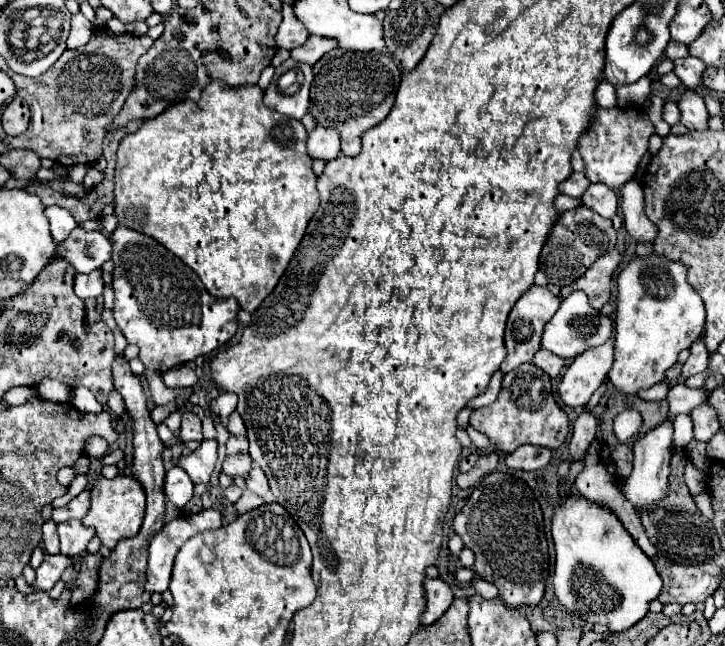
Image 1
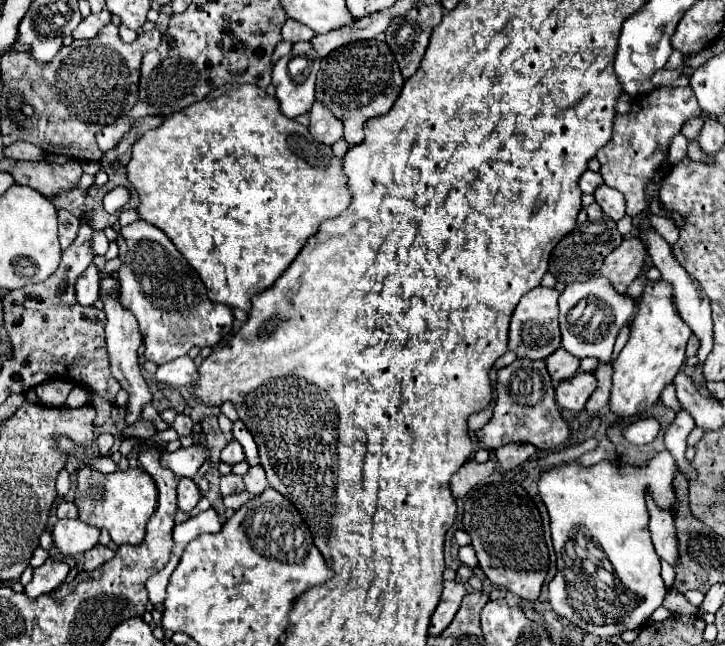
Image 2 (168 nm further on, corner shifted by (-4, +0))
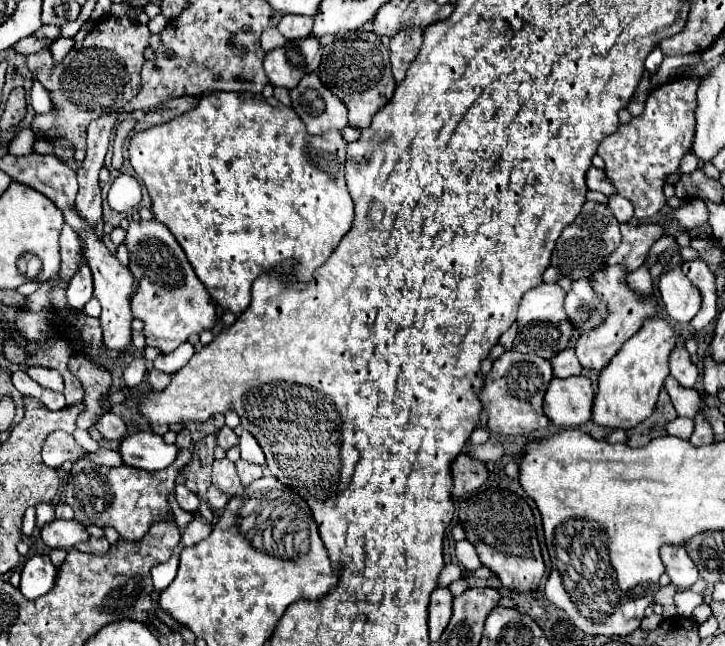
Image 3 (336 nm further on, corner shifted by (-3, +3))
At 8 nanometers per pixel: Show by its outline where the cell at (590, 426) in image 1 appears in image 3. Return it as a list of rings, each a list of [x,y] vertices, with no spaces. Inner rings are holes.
[[[618,265],[614,269],[604,267],[602,271],[594,273],[592,285],[598,291],[598,295],[608,303],[610,315],[606,321],[602,321],[598,325],[598,329],[594,329],[594,333],[588,333],[588,337],[580,337],[576,341],[576,355],[584,369],[594,369],[594,373],[600,373],[612,361],[612,357],[622,349],[622,345],[634,333],[638,333],[644,319],[650,315],[656,315],[656,303],[654,303],[654,299],[638,301],[638,297],[634,297],[634,293],[630,293],[630,289],[626,287],[626,269],[622,269]]]

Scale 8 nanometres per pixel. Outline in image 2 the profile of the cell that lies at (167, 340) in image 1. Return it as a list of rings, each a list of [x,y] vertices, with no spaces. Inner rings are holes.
[[[139,220],[121,228],[117,244],[119,258],[123,262],[117,272],[121,300],[139,322],[147,360],[161,366],[185,356],[193,346],[215,346],[225,334],[231,332],[231,310],[223,304],[213,304],[207,298],[205,284],[163,230]]]

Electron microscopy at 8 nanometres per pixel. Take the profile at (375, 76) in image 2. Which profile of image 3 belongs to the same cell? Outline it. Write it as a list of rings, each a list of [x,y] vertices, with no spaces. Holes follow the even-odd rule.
[[[348,31],[346,35],[324,35],[322,39],[322,65],[318,67],[320,81],[326,81],[326,87],[348,107],[348,125],[354,129],[366,129],[378,109],[382,109],[396,89],[396,81],[390,71],[390,59],[388,49],[382,45],[380,39],[374,39],[374,33],[364,31]]]

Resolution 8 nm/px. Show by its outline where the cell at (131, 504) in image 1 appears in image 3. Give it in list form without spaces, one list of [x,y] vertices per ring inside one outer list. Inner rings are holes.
[[[180,450],[174,465],[164,471],[144,471],[128,465],[122,467],[98,467],[92,461],[76,461],[68,475],[66,485],[66,503],[74,509],[74,519],[82,525],[100,525],[114,527],[122,539],[140,541],[148,527],[162,517],[172,517],[168,495],[174,489],[176,473],[187,464],[193,456],[193,450]]]

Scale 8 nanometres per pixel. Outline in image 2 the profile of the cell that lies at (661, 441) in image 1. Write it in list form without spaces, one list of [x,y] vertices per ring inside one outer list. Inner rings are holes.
[[[647,500],[647,506],[651,510],[649,530],[651,530],[655,552],[667,564],[677,566],[679,550],[677,550],[677,532],[675,532],[675,524],[673,524],[673,514],[655,508],[655,504],[651,504],[651,500]]]

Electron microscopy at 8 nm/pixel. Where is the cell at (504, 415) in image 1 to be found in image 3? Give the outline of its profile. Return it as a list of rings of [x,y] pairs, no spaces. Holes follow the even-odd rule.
[[[506,351],[502,353],[494,365],[488,377],[484,379],[484,389],[480,393],[480,399],[484,401],[484,409],[488,411],[488,431],[492,435],[528,435],[532,431],[546,429],[550,425],[550,419],[544,415],[542,403],[546,387],[552,379],[552,367],[550,361],[534,355],[534,353],[518,353],[518,351]]]

